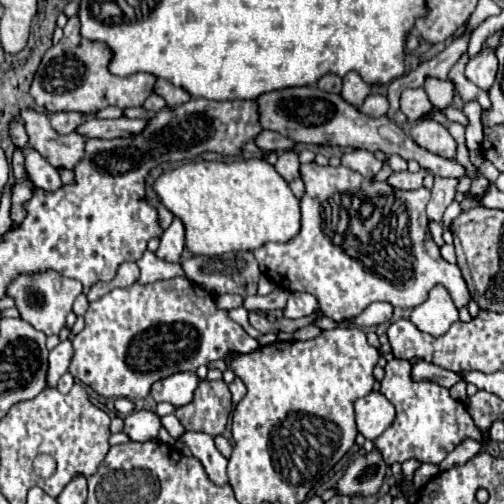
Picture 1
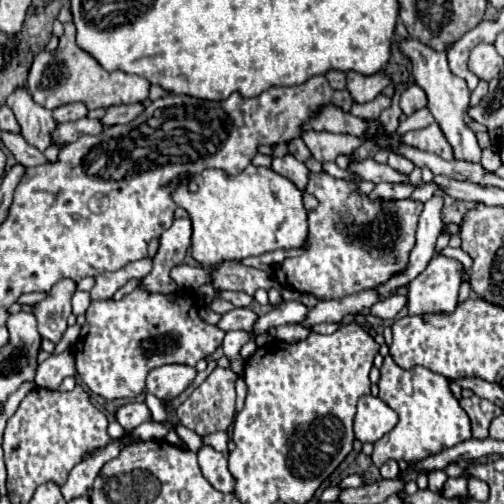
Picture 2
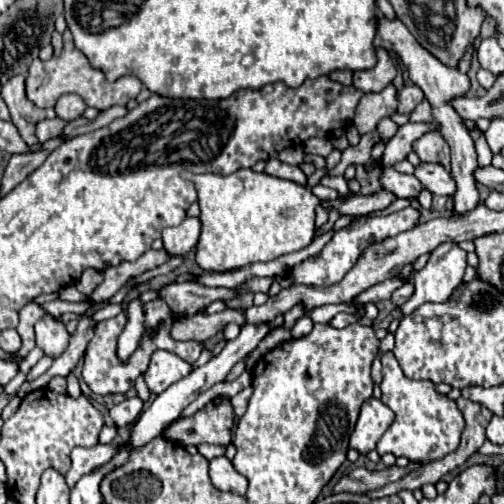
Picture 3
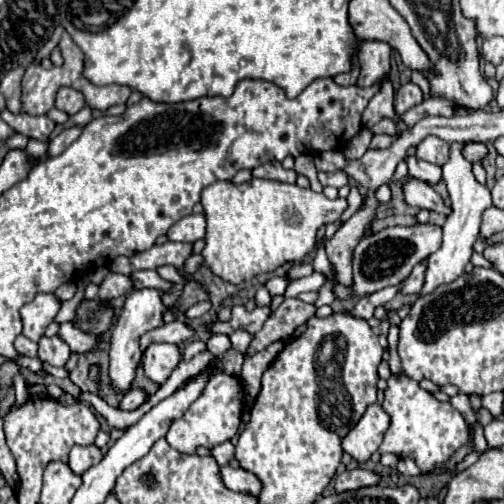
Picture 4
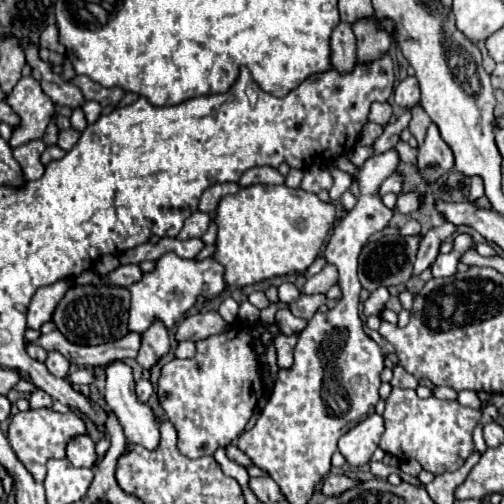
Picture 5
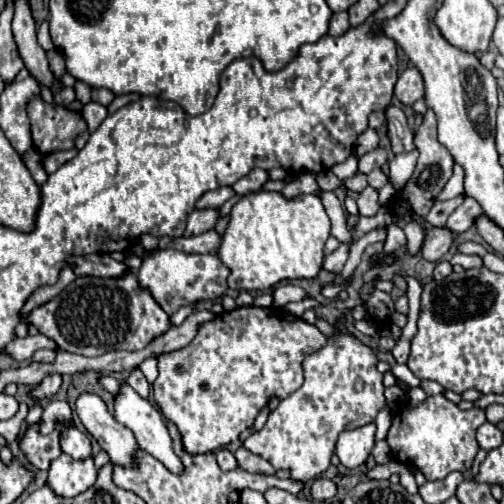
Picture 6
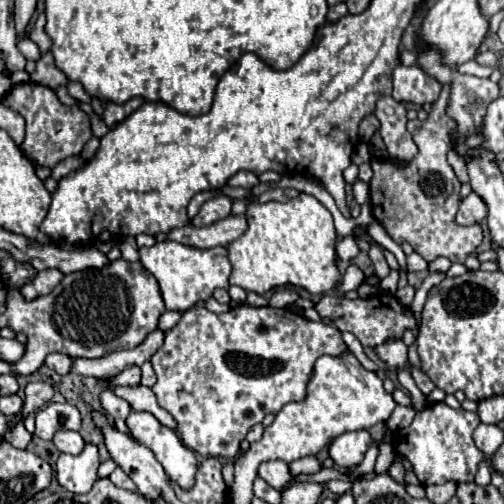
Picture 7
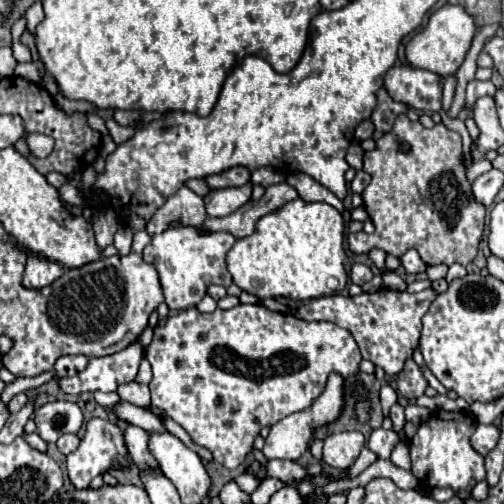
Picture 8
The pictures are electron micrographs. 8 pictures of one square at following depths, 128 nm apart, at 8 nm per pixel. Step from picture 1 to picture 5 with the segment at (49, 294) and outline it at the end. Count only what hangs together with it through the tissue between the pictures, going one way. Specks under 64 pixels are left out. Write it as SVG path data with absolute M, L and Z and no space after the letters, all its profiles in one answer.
M50 350L48 352L48 358L46 358L46 368L54 374L54 376L60 376L60 378L64 378L66 374L68 374L68 366L70 366L70 362L60 354L60 352L56 352L56 350Z

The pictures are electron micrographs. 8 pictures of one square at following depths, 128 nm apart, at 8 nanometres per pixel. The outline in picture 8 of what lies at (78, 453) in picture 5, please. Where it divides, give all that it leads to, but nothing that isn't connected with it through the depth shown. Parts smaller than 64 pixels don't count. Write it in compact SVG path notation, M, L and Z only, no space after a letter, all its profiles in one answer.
M62 434L62 436L58 438L58 442L56 442L56 446L58 446L58 450L60 450L62 454L74 452L74 450L78 448L78 444L80 444L80 438L78 438L76 434Z

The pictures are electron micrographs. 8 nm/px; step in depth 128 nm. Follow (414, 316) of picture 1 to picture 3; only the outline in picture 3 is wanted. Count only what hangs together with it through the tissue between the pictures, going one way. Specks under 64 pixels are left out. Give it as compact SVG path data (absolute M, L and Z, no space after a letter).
M440 244L432 250L428 264L412 278L414 294L400 308L402 314L412 314L424 302L446 302L462 284L466 270L466 252L458 244Z

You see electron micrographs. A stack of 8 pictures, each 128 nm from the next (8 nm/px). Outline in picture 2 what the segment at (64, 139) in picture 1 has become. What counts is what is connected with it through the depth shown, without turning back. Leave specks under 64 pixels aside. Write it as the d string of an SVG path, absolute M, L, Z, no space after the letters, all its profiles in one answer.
M18 88L16 92L12 92L12 96L8 96L8 106L12 108L18 124L22 126L20 134L28 144L36 146L40 152L44 152L48 146L62 148L62 144L52 138L52 132L56 128L52 112L36 104L26 90Z

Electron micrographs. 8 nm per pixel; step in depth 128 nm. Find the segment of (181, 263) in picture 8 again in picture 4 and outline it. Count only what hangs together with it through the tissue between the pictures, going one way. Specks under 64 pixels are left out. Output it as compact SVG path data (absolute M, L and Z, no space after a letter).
M144 288L144 290L134 290L128 294L126 302L124 302L124 308L120 312L120 318L118 318L118 324L112 332L112 348L110 348L110 378L112 378L112 384L114 388L126 392L130 390L130 384L134 380L134 374L136 374L136 366L138 366L138 360L140 360L140 336L158 328L162 324L162 312L164 312L164 304L160 300L162 292L156 292L156 290L150 290L150 288Z

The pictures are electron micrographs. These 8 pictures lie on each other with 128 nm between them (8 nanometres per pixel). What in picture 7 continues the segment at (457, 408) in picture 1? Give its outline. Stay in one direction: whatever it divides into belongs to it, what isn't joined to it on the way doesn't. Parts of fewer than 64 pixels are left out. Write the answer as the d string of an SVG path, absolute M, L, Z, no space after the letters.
M444 402L428 404L424 410L416 412L412 424L408 428L400 428L392 434L394 450L408 458L416 476L424 486L428 484L444 484L448 480L464 482L474 480L476 468L480 460L484 460L484 454L476 448L472 440L474 428L480 424L480 418L476 412L466 410L452 410Z

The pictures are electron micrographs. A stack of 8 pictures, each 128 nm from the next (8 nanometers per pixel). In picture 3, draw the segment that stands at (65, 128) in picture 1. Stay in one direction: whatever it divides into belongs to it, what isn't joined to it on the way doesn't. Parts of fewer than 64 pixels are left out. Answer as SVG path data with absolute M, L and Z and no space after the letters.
M64 94L64 96L56 102L56 114L58 114L58 118L62 118L62 120L66 120L66 122L80 118L80 116L84 114L84 110L86 110L86 104L84 104L84 100L82 100L80 96L76 96L76 94Z

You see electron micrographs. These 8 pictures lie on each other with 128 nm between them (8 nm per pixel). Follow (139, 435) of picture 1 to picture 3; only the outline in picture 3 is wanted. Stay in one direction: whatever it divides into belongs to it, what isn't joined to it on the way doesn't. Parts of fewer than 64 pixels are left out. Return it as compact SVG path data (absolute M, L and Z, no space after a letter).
M136 396L116 404L110 410L110 418L116 422L118 428L124 428L124 426L130 426L140 416L140 412L142 412L142 400Z

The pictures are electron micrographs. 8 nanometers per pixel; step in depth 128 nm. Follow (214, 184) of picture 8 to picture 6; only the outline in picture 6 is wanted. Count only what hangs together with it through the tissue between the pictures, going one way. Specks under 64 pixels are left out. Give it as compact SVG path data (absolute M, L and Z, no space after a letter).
M254 168L248 176L240 178L232 188L234 188L236 194L244 196L244 194L248 194L248 192L256 192L256 190L260 190L266 182L268 182L268 172L262 170L262 168Z

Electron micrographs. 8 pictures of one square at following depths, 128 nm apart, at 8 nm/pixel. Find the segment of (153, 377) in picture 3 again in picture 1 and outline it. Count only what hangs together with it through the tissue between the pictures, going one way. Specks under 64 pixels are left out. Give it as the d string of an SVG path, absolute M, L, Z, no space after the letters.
M178 372L164 380L158 380L152 386L150 394L156 402L170 402L172 406L180 408L192 402L196 388L198 388L198 376L194 372Z

